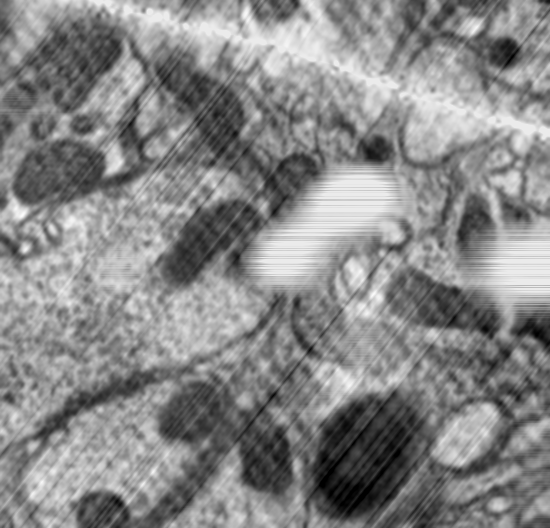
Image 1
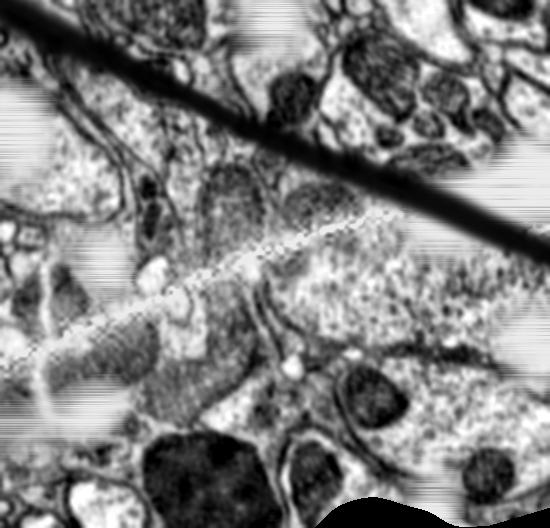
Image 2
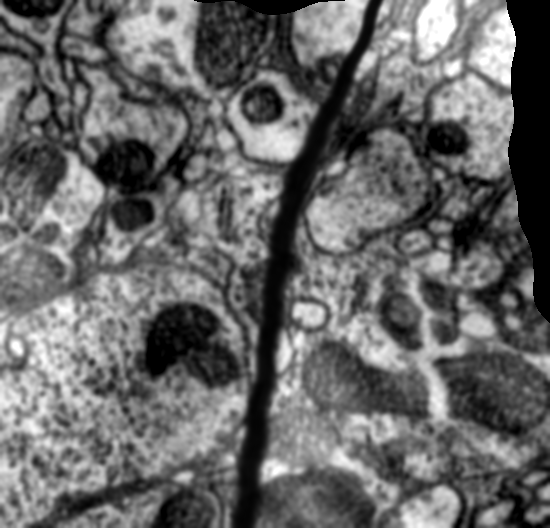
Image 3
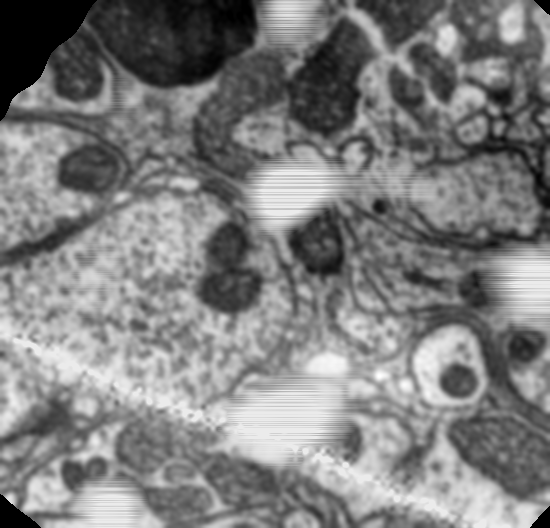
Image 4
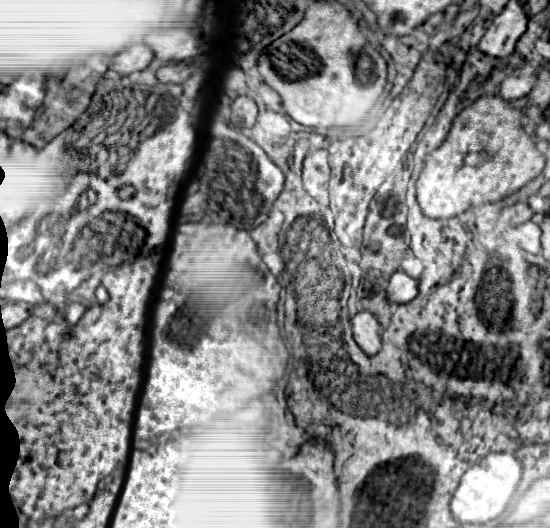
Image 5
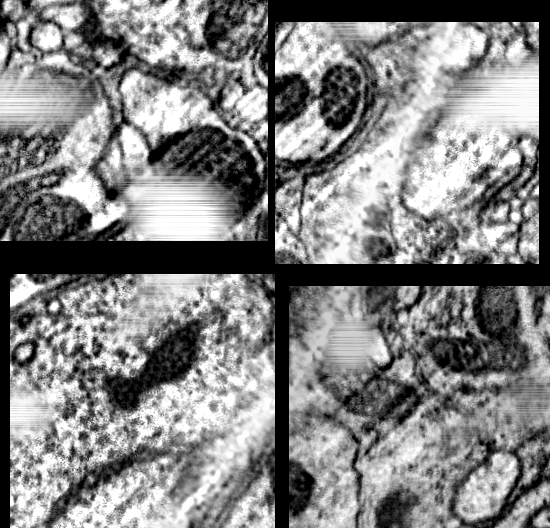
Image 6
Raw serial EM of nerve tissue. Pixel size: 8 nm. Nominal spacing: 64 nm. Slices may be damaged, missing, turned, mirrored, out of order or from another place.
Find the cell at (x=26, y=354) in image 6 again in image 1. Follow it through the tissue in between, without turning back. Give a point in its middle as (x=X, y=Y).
(x=25, y=246)

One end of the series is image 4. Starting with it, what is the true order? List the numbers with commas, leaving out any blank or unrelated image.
4, 3, 2, 1, 5, 6

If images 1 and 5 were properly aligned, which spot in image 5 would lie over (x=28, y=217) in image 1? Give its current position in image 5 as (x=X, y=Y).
(x=78, y=285)

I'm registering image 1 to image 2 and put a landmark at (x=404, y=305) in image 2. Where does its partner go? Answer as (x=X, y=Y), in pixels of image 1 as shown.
(x=144, y=337)

